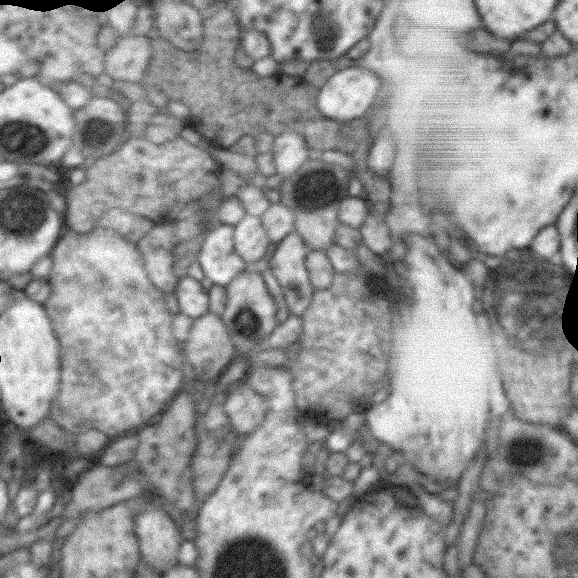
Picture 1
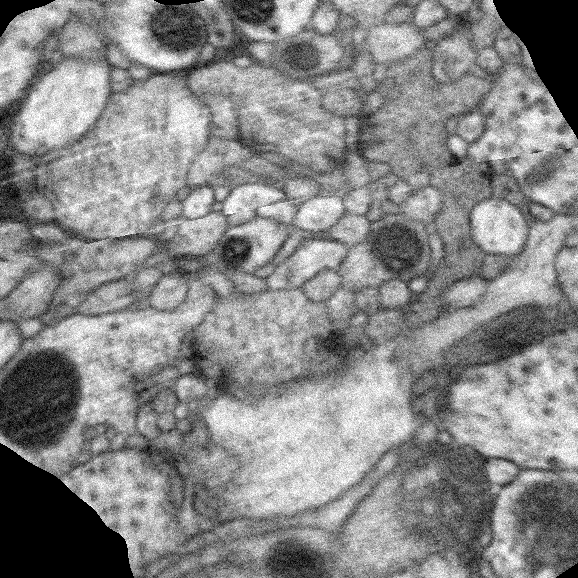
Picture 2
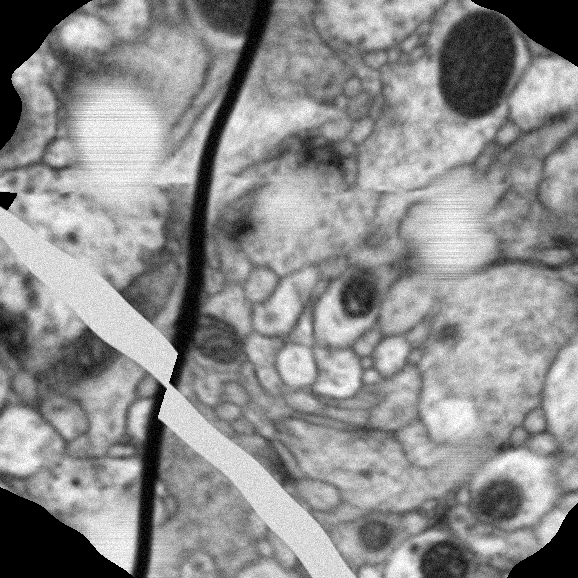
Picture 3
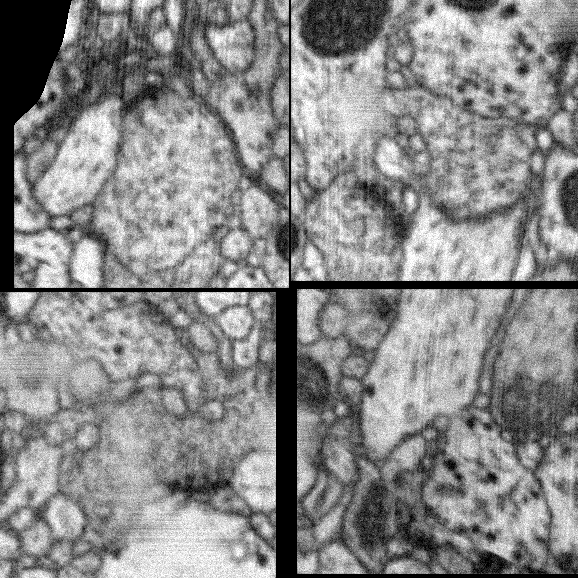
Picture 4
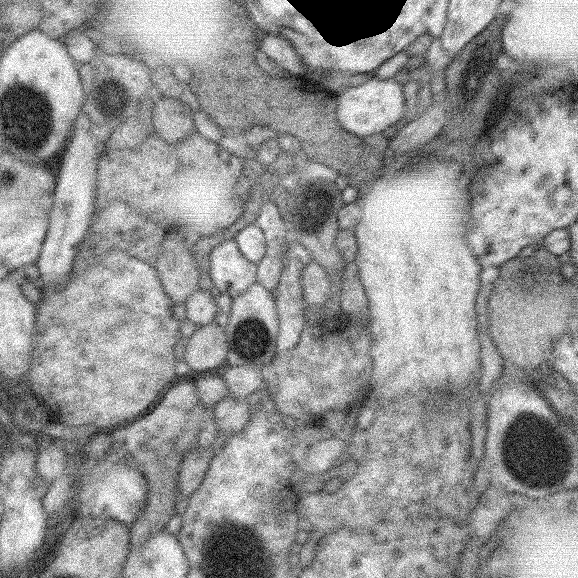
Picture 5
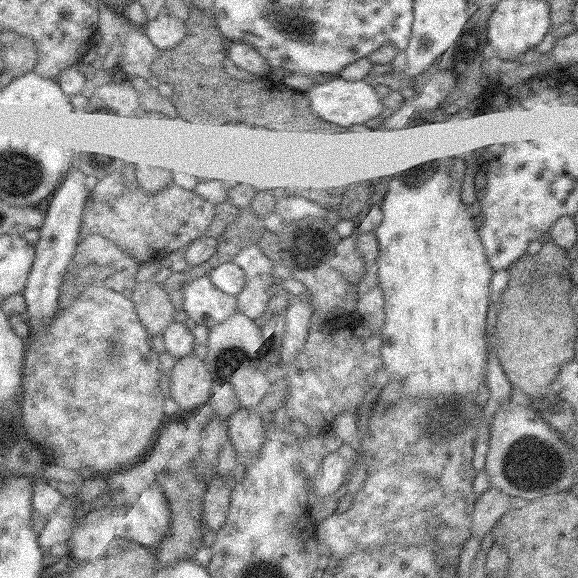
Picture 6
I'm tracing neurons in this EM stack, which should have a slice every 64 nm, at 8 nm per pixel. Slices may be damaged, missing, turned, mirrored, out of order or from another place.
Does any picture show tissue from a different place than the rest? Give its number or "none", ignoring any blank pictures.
none

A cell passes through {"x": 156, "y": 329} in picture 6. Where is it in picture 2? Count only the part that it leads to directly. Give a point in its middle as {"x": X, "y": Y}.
{"x": 223, "y": 154}

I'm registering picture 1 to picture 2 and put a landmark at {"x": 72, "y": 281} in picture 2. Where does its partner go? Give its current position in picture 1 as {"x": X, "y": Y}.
{"x": 167, "y": 490}

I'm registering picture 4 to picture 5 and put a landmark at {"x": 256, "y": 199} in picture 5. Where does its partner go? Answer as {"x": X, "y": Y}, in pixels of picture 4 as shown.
{"x": 225, "y": 362}

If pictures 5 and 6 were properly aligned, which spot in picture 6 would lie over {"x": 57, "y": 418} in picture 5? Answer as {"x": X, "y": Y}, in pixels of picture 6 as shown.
{"x": 52, "y": 460}

